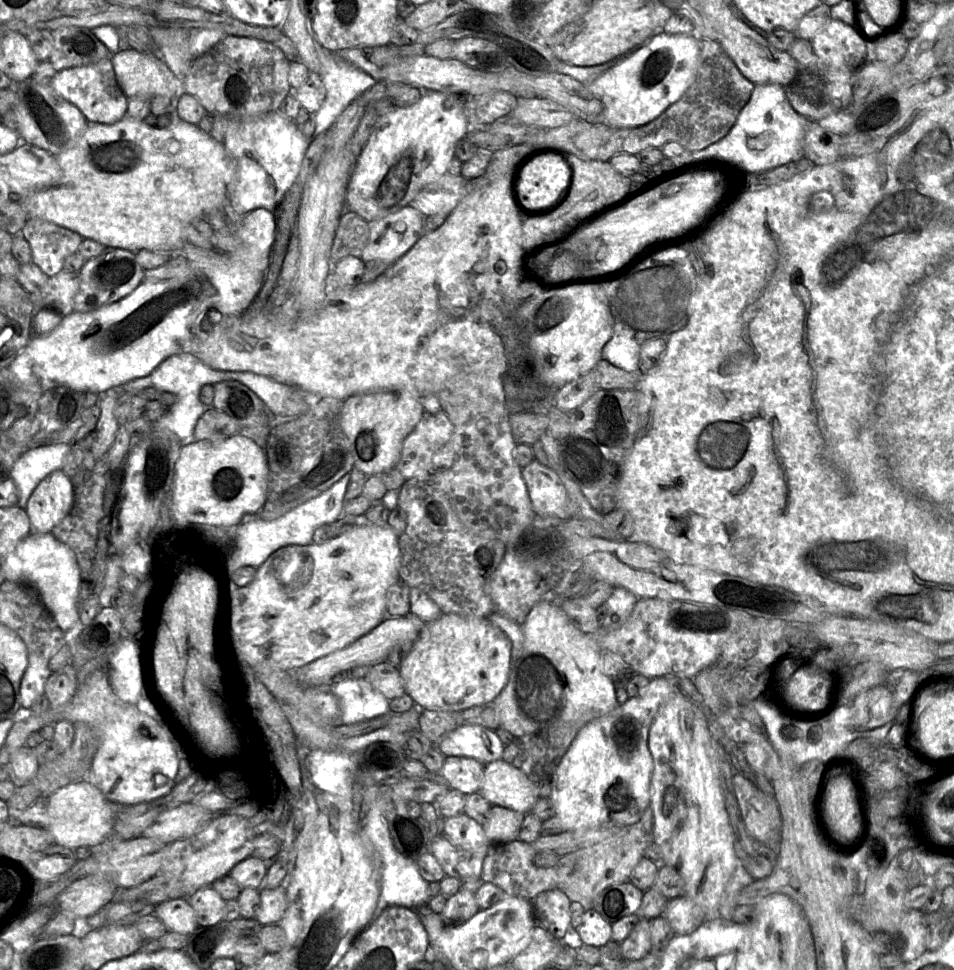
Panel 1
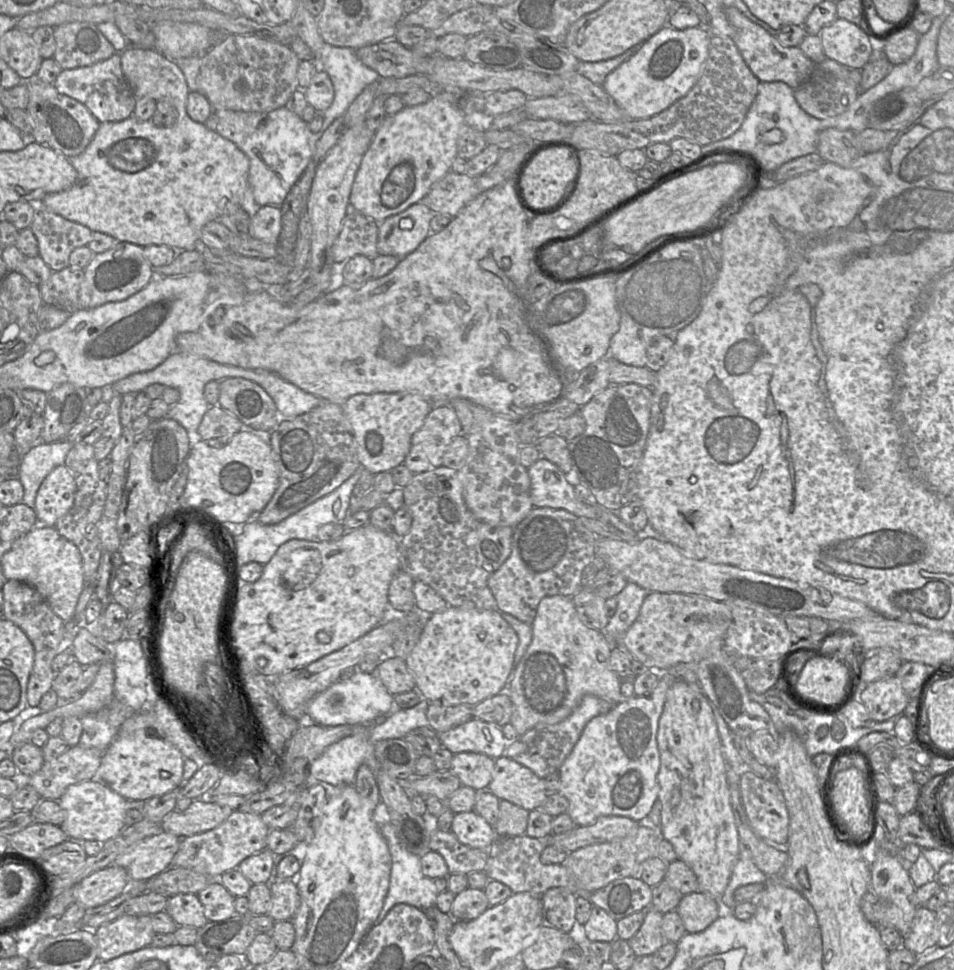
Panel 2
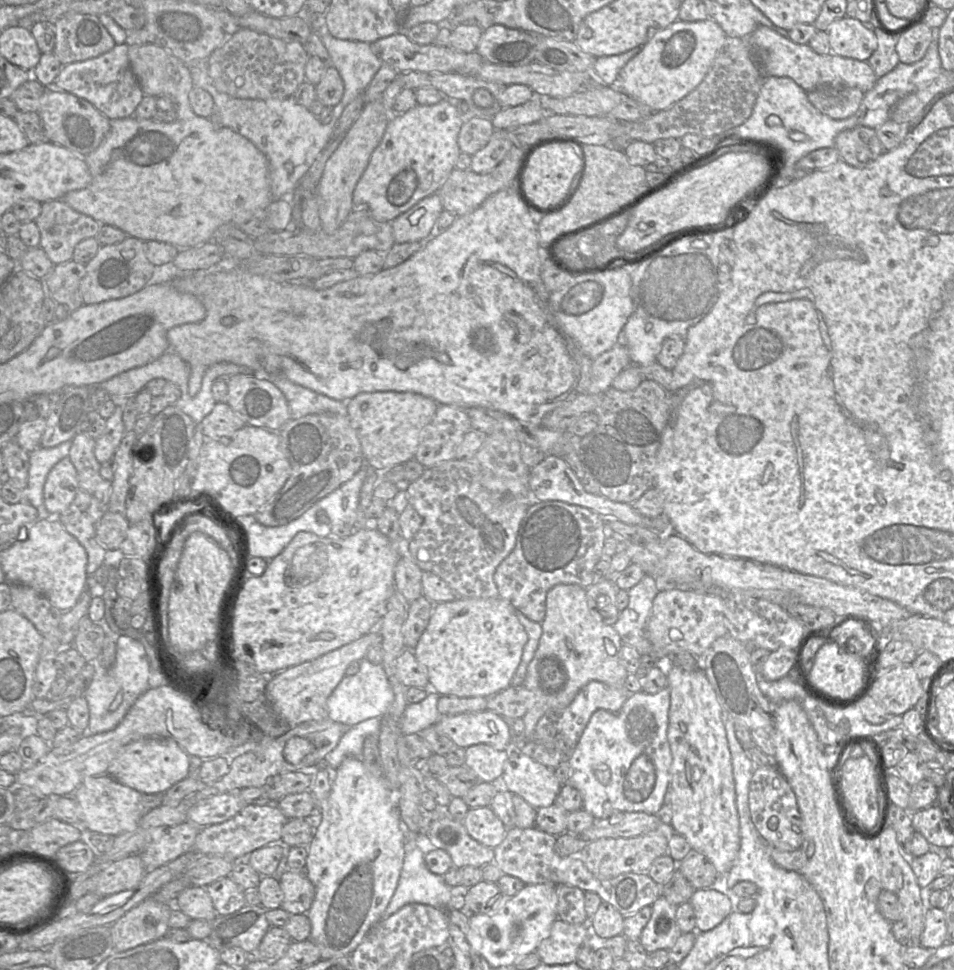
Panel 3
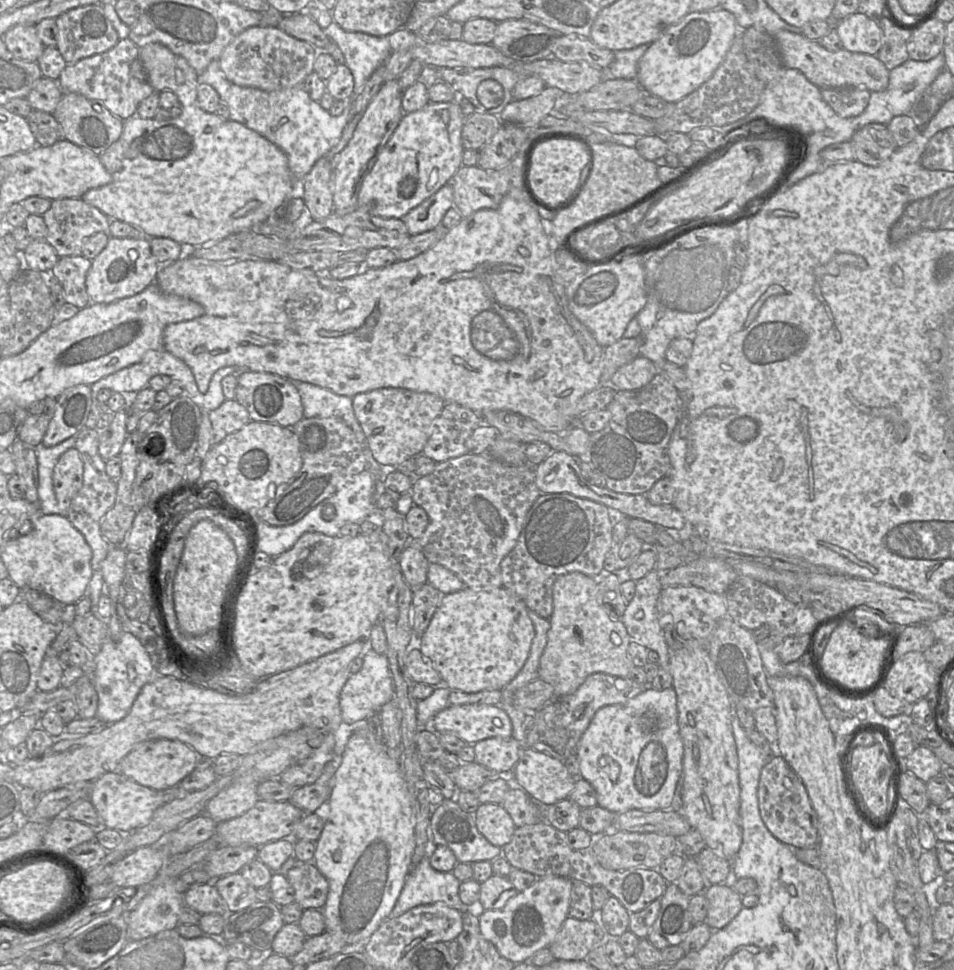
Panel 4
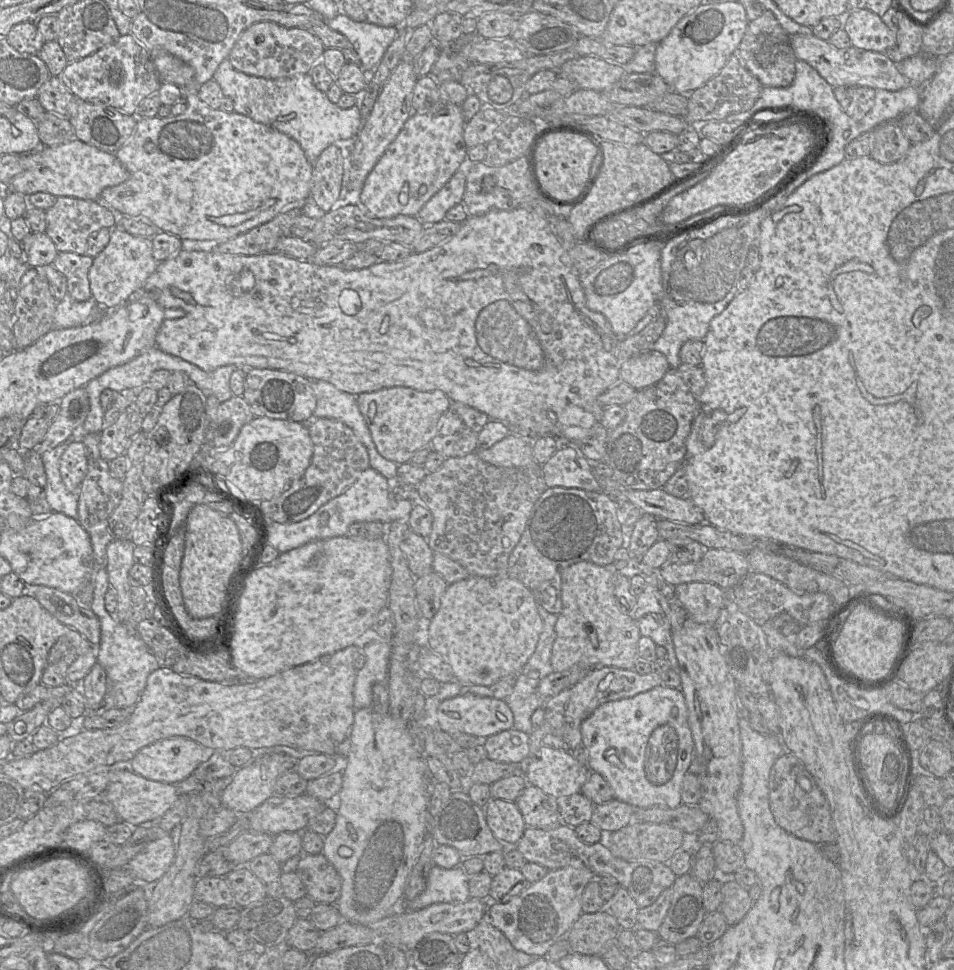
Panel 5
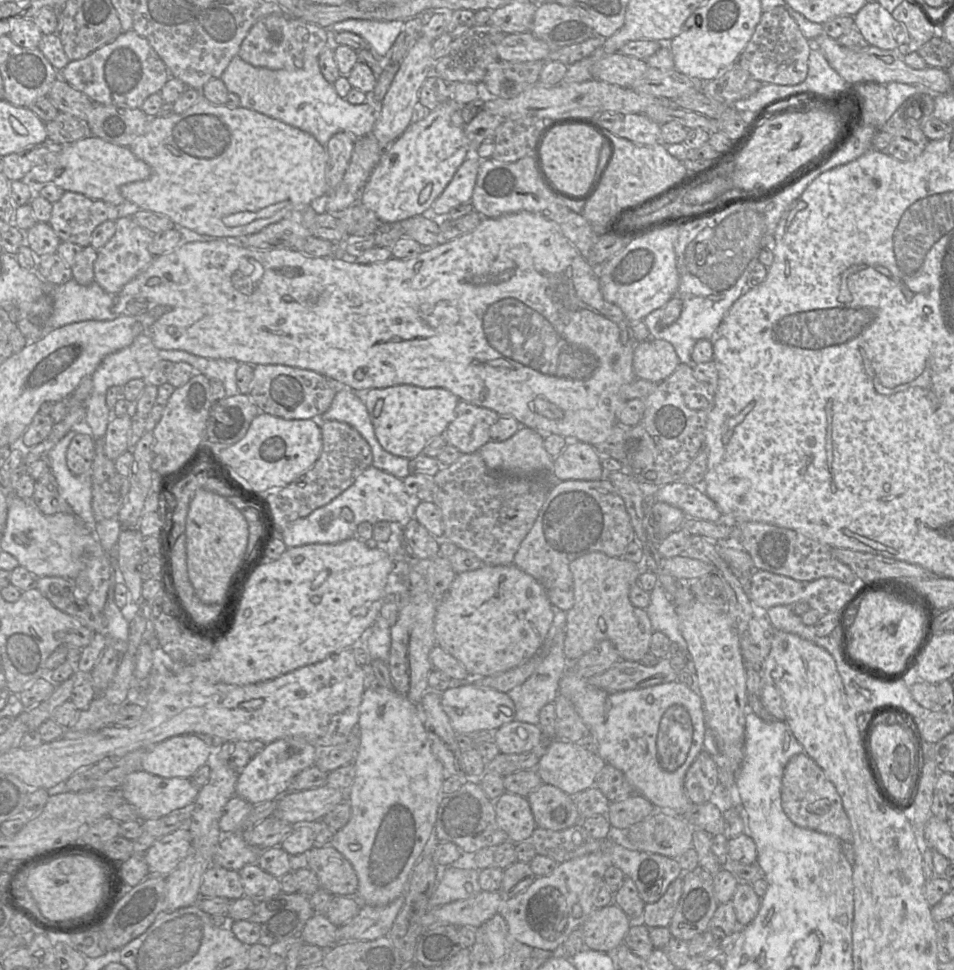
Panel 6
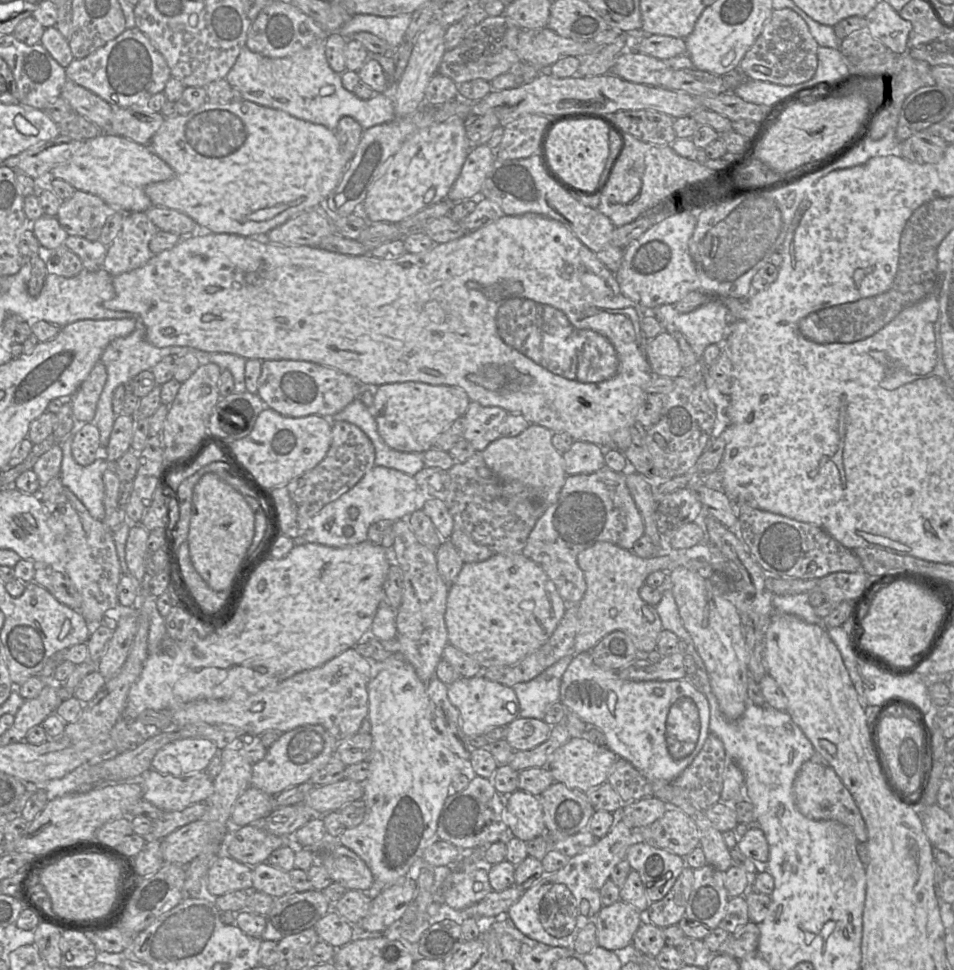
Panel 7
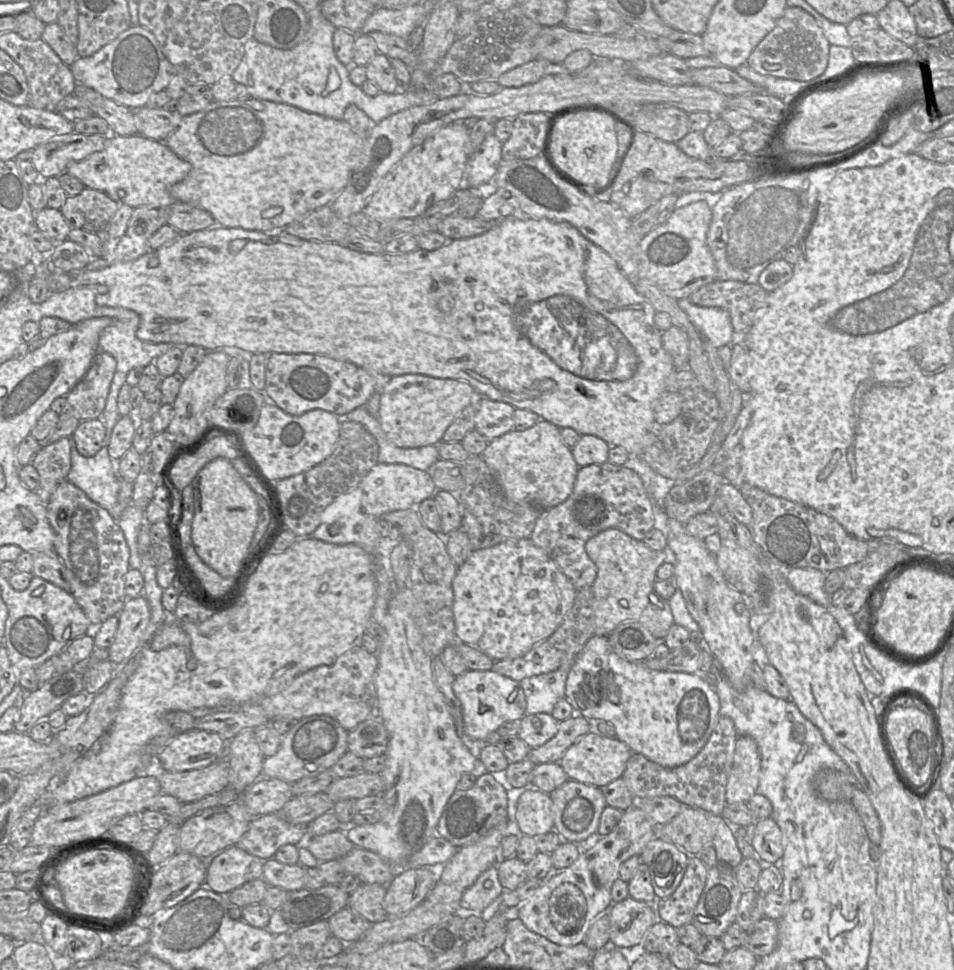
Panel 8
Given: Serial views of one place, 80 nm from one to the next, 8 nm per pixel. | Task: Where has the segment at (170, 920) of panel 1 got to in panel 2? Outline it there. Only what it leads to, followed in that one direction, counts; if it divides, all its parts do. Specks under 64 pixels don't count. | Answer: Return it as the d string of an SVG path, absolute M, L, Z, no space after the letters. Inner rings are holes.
M178 894L169 898L165 912L179 927L191 926L199 929L208 922L197 894Z

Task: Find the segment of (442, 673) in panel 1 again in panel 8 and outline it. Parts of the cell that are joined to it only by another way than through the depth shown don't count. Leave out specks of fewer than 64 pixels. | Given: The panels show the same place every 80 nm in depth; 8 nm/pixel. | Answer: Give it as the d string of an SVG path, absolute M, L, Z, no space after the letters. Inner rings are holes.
M530 538L509 540L473 551L453 579L453 615L456 641L472 646L494 661L522 657L551 636L571 609L578 591L549 557Z

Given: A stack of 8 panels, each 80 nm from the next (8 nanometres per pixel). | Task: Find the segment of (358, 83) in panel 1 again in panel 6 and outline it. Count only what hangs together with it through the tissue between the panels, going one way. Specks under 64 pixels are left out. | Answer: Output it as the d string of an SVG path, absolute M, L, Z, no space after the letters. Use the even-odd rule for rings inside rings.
M346 19L333 24L331 32L351 32L364 38L371 46L371 51L383 62L402 33L403 20L377 21L366 19Z

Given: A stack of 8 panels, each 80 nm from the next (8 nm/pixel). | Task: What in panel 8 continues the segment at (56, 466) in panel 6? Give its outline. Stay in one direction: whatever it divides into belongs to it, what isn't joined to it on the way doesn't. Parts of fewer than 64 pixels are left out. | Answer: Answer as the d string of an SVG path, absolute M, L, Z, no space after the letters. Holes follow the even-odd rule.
M71 438L71 469L67 481L80 488L118 521L122 512L118 502L117 461L111 459L106 447L92 457L83 457Z

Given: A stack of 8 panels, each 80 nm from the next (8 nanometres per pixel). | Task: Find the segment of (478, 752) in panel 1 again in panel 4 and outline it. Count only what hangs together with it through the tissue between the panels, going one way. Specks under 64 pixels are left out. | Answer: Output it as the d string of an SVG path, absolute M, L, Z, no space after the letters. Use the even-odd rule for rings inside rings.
M500 704L448 705L433 717L430 727L437 733L453 734L468 745L512 735L511 720Z

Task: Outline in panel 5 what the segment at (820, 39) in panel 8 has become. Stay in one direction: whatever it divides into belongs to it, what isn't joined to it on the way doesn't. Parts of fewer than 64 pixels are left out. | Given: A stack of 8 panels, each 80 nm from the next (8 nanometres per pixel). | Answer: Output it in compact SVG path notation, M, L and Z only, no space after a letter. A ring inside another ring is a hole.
M770 12L749 22L738 50L743 65L763 87L787 87L793 82L797 58L792 48L791 35L782 28Z

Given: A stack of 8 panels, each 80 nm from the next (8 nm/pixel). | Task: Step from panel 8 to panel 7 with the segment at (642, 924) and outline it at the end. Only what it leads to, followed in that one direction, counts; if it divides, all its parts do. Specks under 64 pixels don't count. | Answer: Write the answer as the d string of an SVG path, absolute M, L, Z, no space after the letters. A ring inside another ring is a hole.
M621 900L602 907L594 918L598 946L616 951L632 945L633 936L644 921L644 913Z

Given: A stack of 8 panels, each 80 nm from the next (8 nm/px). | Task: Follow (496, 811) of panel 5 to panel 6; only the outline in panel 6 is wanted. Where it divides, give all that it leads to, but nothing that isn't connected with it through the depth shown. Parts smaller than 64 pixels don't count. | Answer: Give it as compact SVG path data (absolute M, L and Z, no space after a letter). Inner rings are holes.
M503 793L494 800L496 821L513 843L526 841L537 827L526 797Z

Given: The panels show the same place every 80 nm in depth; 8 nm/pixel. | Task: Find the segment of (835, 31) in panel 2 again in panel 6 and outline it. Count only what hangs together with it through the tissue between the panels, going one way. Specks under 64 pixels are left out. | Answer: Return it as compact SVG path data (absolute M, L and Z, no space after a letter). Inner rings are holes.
M877 1L866 3L853 18L854 28L870 46L893 50L907 41L905 26Z

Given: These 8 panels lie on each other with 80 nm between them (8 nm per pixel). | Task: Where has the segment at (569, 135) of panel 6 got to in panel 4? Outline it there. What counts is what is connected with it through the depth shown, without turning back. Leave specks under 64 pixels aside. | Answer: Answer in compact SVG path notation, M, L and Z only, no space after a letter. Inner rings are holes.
M564 139L544 142L536 147L532 155L528 174L529 188L533 195L543 204L558 204L575 190L587 163L587 150L579 142Z

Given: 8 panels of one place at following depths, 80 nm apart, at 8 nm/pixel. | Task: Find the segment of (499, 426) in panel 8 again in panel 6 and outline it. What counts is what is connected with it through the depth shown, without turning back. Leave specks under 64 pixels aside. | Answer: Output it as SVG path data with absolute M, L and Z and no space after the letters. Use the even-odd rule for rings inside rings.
M460 401L454 420L439 436L444 436L448 445L457 448L462 454L477 453L479 449L491 441L490 429L500 418L495 411Z

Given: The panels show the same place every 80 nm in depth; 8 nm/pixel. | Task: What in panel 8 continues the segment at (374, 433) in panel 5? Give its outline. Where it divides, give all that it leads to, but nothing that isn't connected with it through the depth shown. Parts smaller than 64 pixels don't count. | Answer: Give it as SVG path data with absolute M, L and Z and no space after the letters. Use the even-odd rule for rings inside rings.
M404 374L388 378L381 391L378 420L387 440L400 448L437 445L450 424L468 405L475 402L474 388L463 380L441 379L421 374Z

